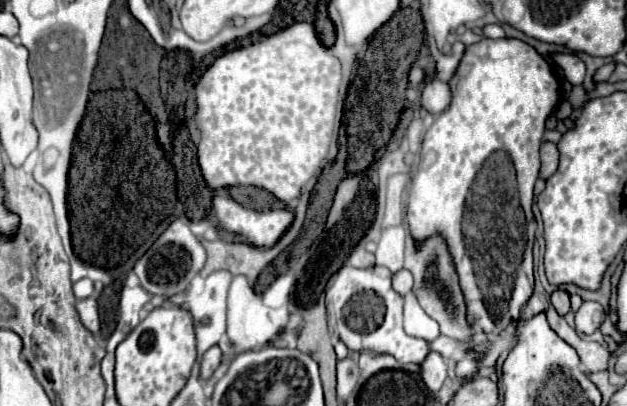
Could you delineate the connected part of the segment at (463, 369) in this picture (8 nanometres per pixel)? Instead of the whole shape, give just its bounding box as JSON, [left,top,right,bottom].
[456,351,480,381]

